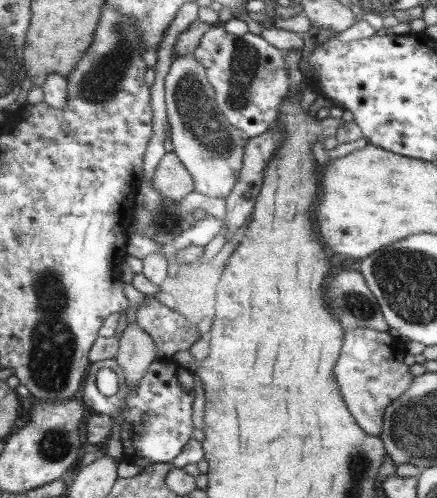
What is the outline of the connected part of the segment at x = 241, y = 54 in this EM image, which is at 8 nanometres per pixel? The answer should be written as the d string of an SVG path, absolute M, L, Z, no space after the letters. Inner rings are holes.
M218 23L211 24L203 33L192 56L205 68L220 114L246 138L251 139L265 133L276 122L280 103L288 92L283 51L250 32L239 36L229 34Z

